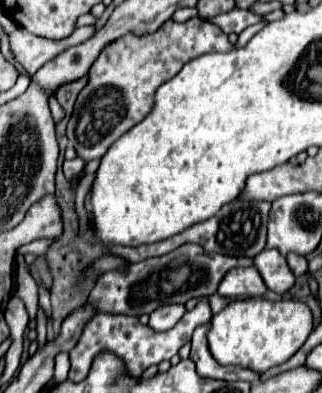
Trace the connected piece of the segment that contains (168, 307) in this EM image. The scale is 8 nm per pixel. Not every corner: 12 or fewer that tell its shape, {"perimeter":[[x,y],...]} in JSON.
{"perimeter":[[164,304],[150,314],[158,332],[172,328],[186,314],[184,304]]}

